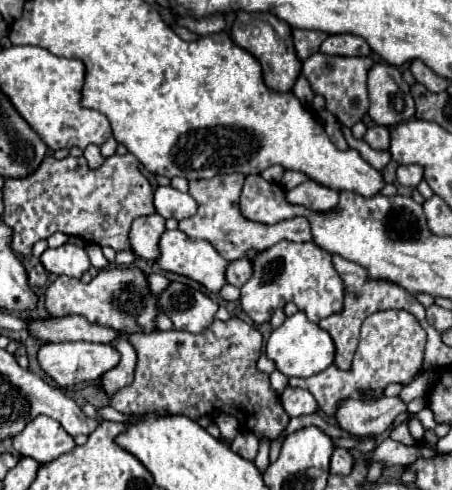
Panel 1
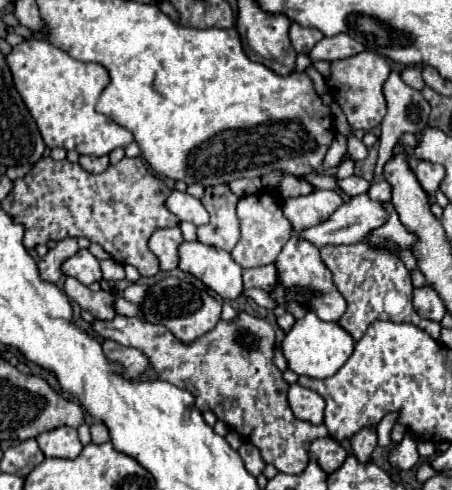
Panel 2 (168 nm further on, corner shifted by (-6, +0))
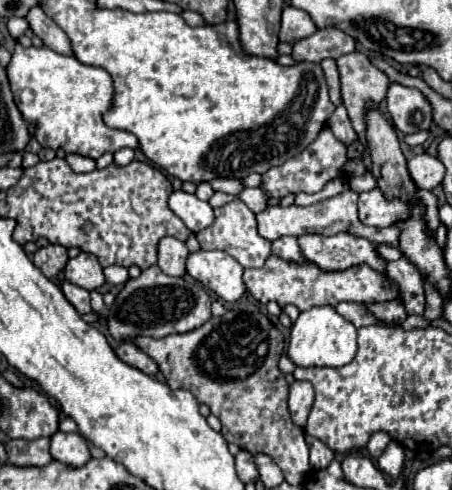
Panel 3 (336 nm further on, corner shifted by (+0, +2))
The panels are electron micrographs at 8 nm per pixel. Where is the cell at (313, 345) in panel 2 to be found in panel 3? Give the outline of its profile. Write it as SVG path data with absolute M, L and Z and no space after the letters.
M312 307L302 311L290 329L286 355L298 367L342 367L356 355L356 327L334 311L334 307Z

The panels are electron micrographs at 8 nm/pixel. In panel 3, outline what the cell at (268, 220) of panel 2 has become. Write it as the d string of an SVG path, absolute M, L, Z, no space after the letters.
M232 201L224 207L214 209L214 223L206 229L202 229L200 233L196 233L200 247L202 249L220 249L226 251L228 255L232 255L242 267L262 267L264 261L270 257L270 247L272 241L264 239L258 233L258 223L256 223L256 213L252 213L248 209L246 203L242 201Z

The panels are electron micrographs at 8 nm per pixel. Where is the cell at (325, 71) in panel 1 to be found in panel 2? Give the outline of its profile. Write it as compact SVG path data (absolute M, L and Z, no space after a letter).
M362 51L358 55L352 55L348 59L332 61L332 75L326 79L328 91L334 97L334 101L342 107L346 113L346 119L350 127L362 129L362 131L372 131L376 125L382 123L386 115L386 101L384 101L384 81L390 75L390 65L384 57L380 57L374 51Z

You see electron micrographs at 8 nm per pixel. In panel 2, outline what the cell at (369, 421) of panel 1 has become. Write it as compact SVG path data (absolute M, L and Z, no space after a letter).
M366 427L352 437L352 453L360 463L368 463L376 447L376 429Z

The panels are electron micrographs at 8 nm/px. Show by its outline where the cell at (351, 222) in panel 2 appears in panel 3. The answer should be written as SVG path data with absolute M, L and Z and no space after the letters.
M380 189L360 193L358 197L358 217L364 225L390 227L396 221L406 219L408 215L410 215L410 207L406 207L406 203L398 199L388 201Z

